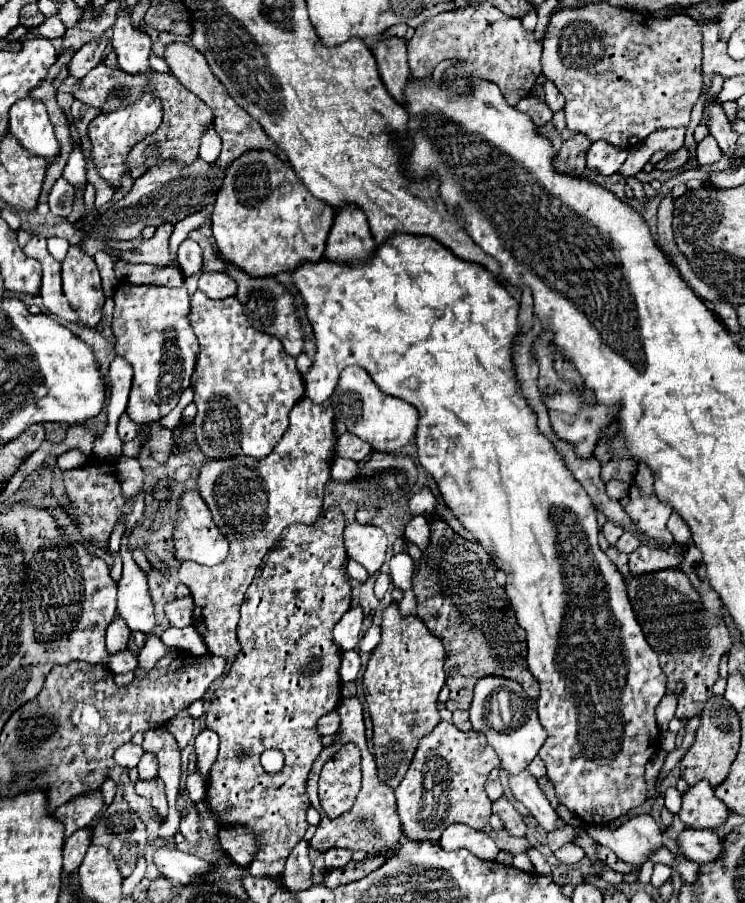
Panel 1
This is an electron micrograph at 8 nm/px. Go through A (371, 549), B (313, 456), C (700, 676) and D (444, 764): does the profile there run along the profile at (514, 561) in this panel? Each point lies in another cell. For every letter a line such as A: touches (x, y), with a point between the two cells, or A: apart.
A: apart
B: touches (314, 401)
C: touches (645, 635)
D: apart

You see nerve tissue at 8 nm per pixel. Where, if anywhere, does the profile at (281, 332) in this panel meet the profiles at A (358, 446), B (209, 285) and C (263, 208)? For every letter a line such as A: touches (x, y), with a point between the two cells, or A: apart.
A: apart
B: touches (234, 280)
C: touches (252, 275)

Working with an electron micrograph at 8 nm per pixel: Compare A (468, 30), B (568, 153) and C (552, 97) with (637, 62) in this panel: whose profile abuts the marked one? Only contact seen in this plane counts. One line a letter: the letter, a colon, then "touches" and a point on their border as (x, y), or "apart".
A: touches (540, 56)
B: touches (585, 135)
C: touches (558, 90)

